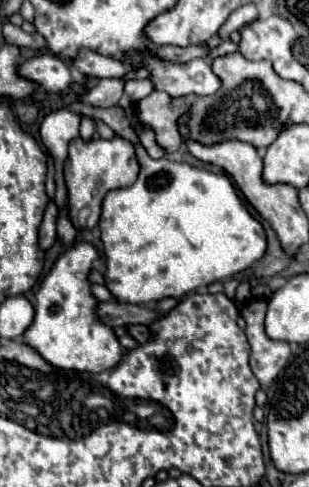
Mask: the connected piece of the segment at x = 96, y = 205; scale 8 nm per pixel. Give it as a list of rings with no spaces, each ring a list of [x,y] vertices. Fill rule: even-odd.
[[[118,134],[112,140],[92,138],[90,142],[84,142],[80,136],[76,140],[72,140],[70,154],[64,162],[64,178],[66,178],[66,186],[68,186],[70,218],[72,218],[74,226],[78,228],[80,210],[90,208],[86,228],[94,228],[100,218],[100,206],[102,206],[104,194],[114,188],[124,188],[124,186],[134,184],[138,172],[140,172],[140,164],[136,160],[134,144],[130,140],[124,140]]]

